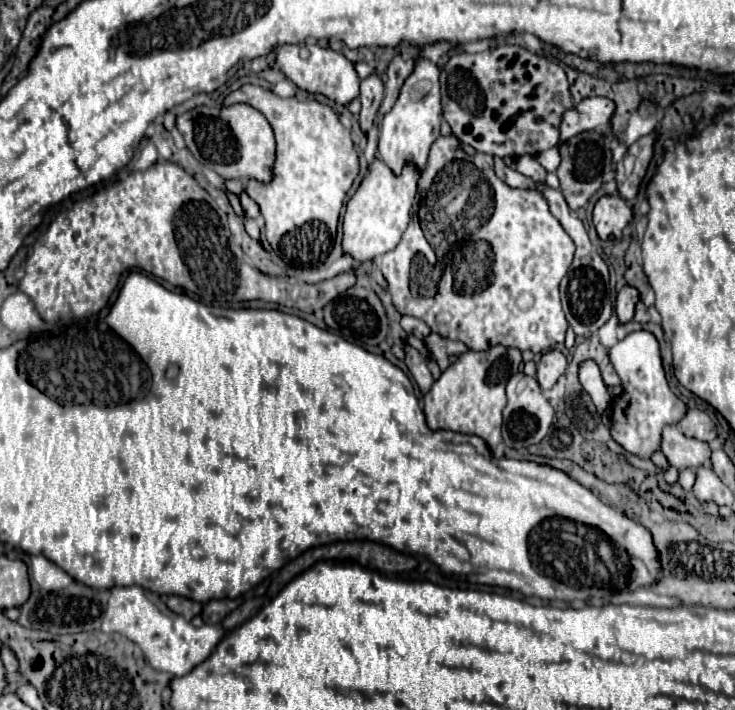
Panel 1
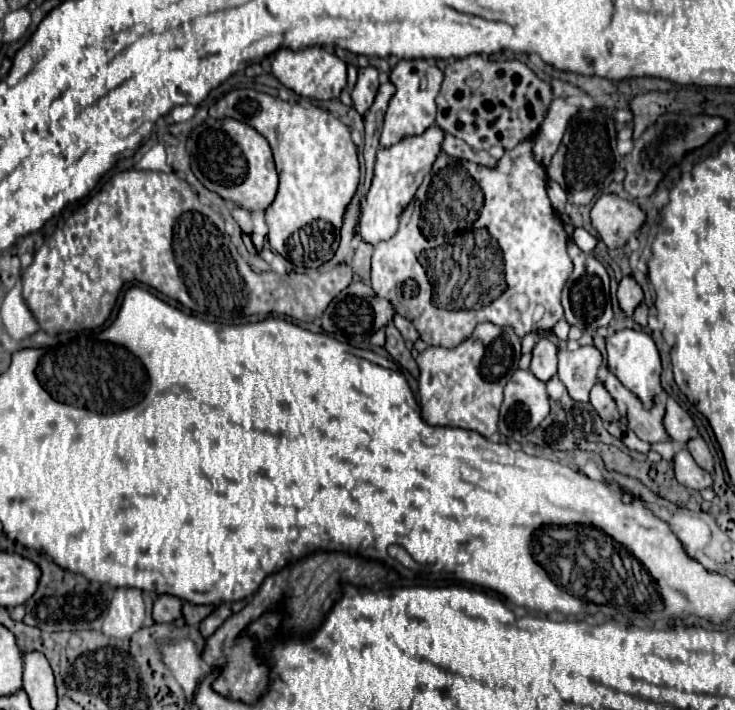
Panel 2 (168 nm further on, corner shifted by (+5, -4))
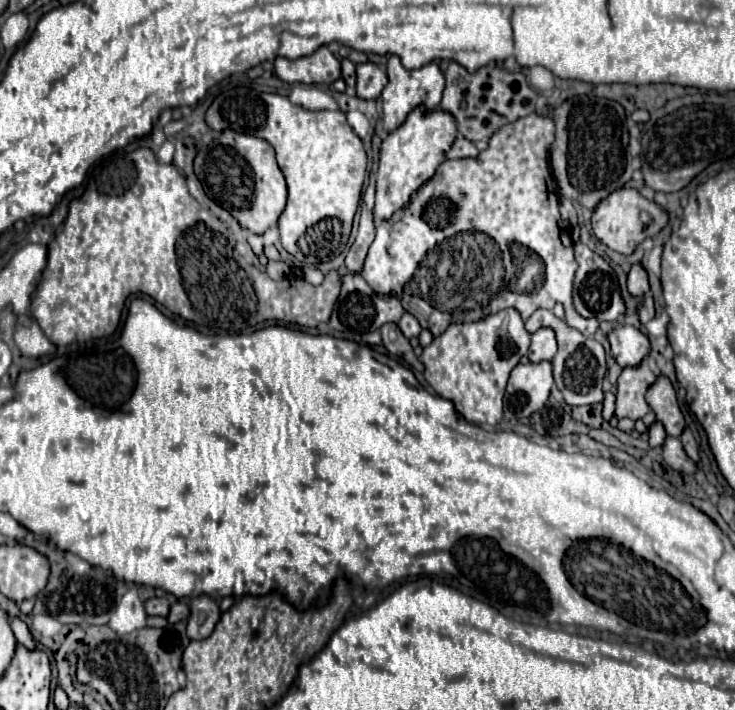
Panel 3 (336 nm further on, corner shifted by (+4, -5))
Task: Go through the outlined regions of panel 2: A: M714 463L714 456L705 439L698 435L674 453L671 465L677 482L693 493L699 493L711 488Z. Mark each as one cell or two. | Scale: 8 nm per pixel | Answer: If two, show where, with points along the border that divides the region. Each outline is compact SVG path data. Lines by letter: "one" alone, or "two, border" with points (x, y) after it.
A: two, border (685, 446), (692, 459), (700, 467), (712, 474)

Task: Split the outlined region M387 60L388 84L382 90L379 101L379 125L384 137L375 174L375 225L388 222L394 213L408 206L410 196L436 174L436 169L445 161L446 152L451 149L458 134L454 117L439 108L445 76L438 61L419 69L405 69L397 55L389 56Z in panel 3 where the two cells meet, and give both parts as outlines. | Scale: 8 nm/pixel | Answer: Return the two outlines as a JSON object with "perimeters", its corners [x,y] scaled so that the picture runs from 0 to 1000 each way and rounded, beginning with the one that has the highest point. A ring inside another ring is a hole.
{"perimeters":[[[[540,77],[527,80],[524,94],[528,108],[528,118],[520,127],[516,142],[517,149],[517,185],[522,190],[541,182],[555,162],[567,151],[576,149],[576,158],[585,161],[590,154],[597,152],[605,124],[605,107],[600,100],[596,86],[585,87],[570,97],[551,97]]],[[[571,149],[555,162],[541,182],[522,190],[516,213],[516,234],[510,245],[510,317],[528,313],[536,300],[555,290],[558,276],[581,258],[593,245],[596,234],[605,227],[607,214],[614,210],[622,189],[619,168],[612,159],[595,152],[588,159],[578,161],[576,149]]]]}

